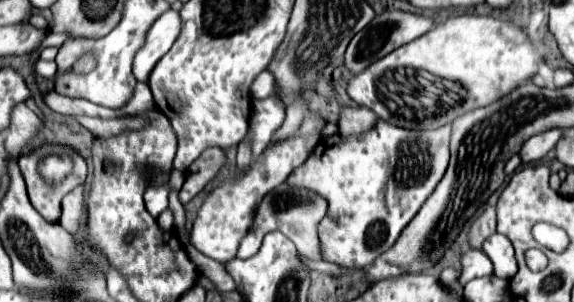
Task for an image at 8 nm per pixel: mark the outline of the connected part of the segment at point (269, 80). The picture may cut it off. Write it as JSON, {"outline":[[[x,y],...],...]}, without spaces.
{"outline":[[[262,71],[256,81],[252,83],[252,97],[254,99],[264,99],[270,97],[276,91],[276,79],[270,71]]]}

